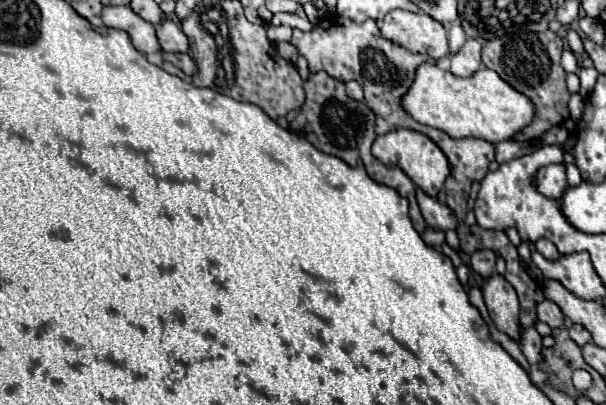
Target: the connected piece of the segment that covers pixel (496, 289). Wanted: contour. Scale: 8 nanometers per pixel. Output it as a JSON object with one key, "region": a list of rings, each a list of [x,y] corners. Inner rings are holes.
{"region":[[[493,275],[483,285],[483,299],[495,327],[519,343],[521,325],[519,325],[519,301],[515,289],[501,275]]]}

